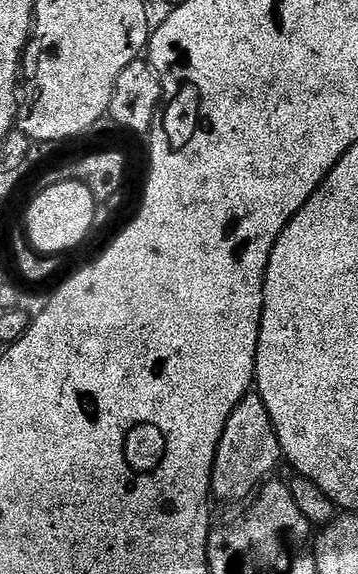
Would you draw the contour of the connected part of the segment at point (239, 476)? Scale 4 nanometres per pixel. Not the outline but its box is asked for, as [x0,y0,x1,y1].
[211,394,281,501]

